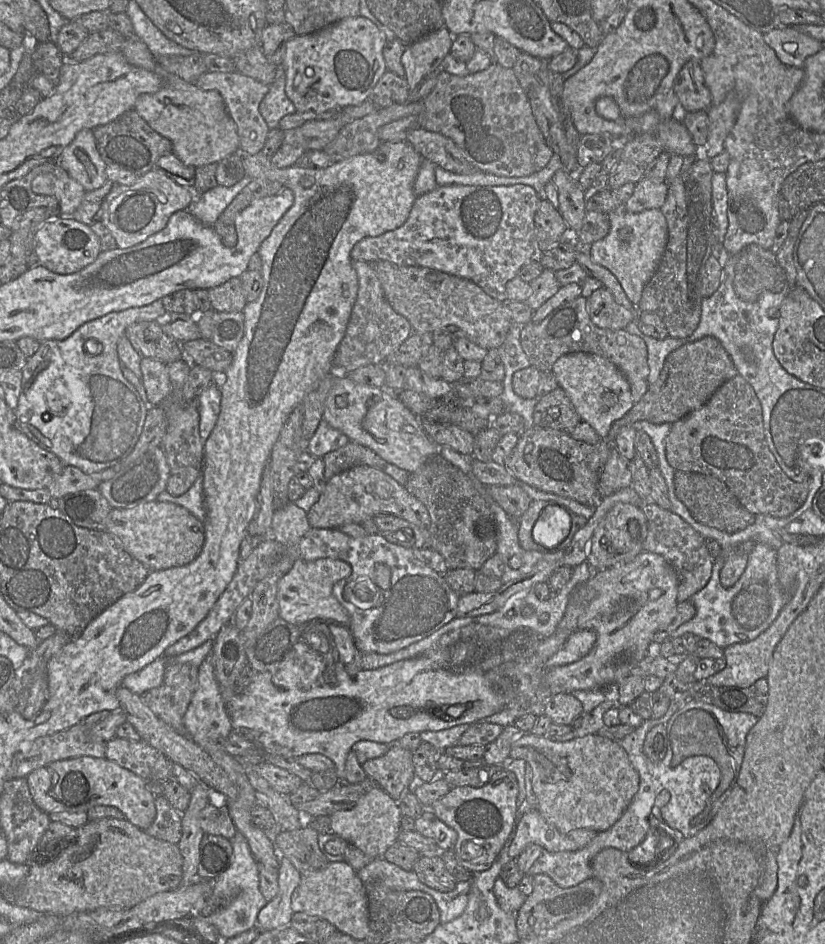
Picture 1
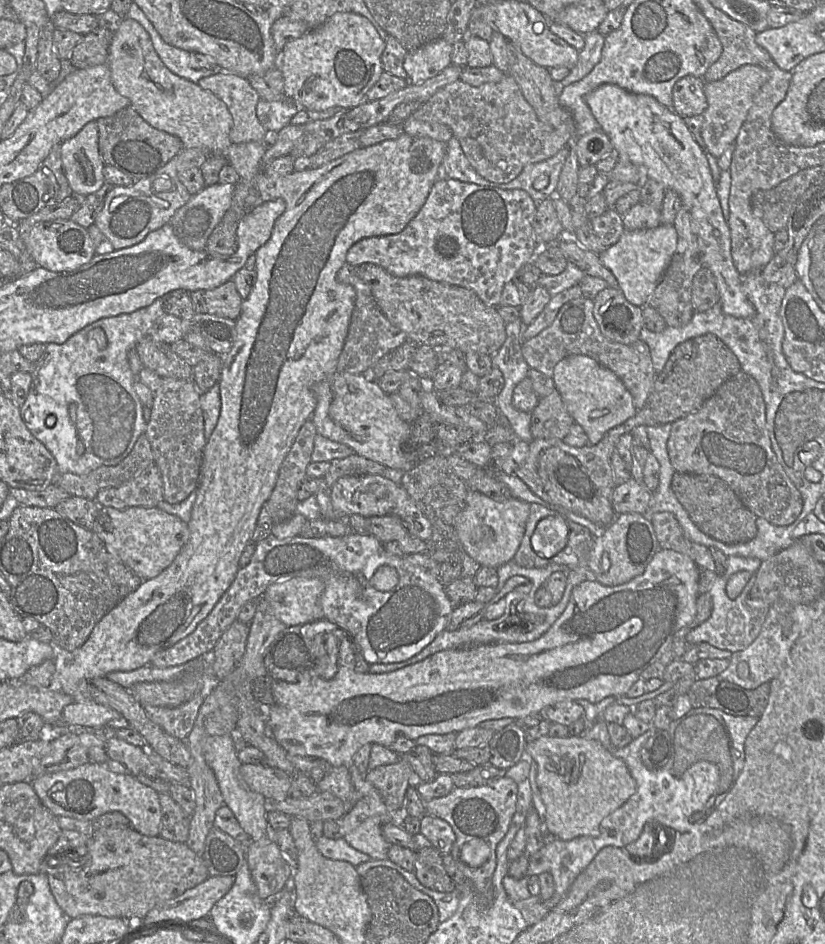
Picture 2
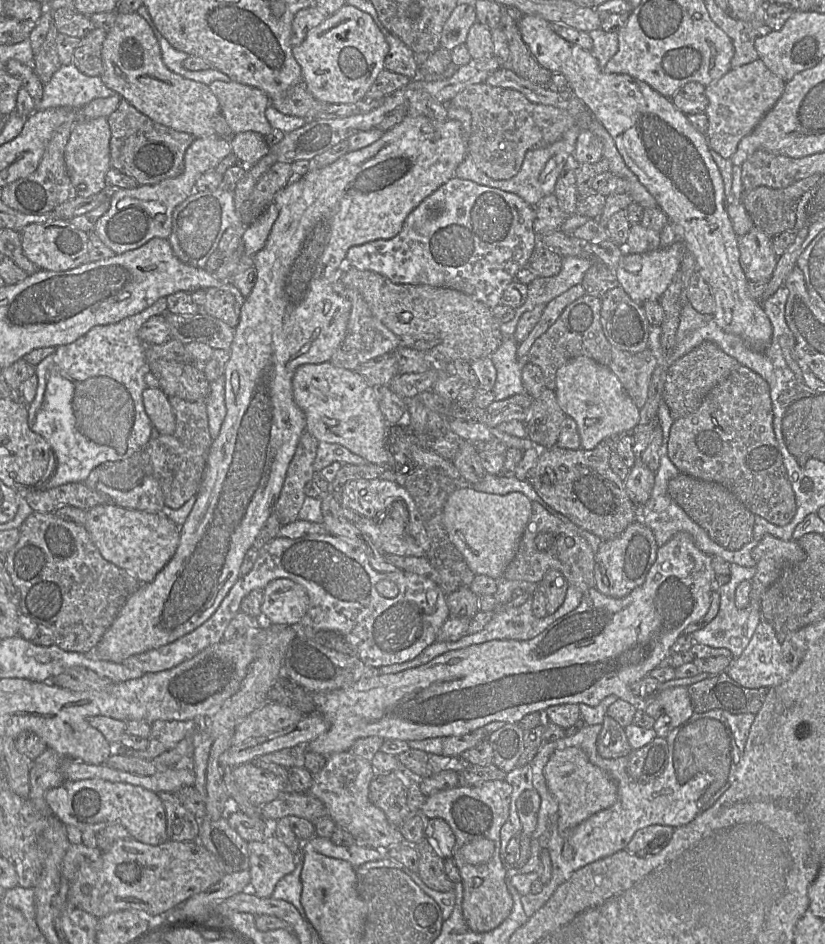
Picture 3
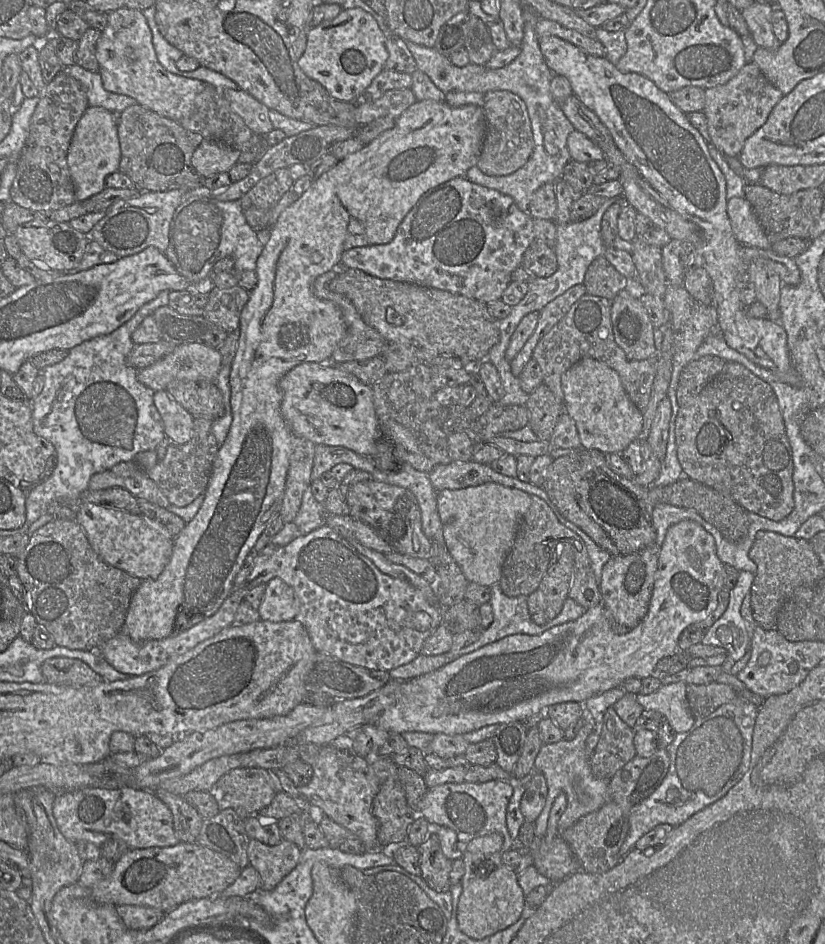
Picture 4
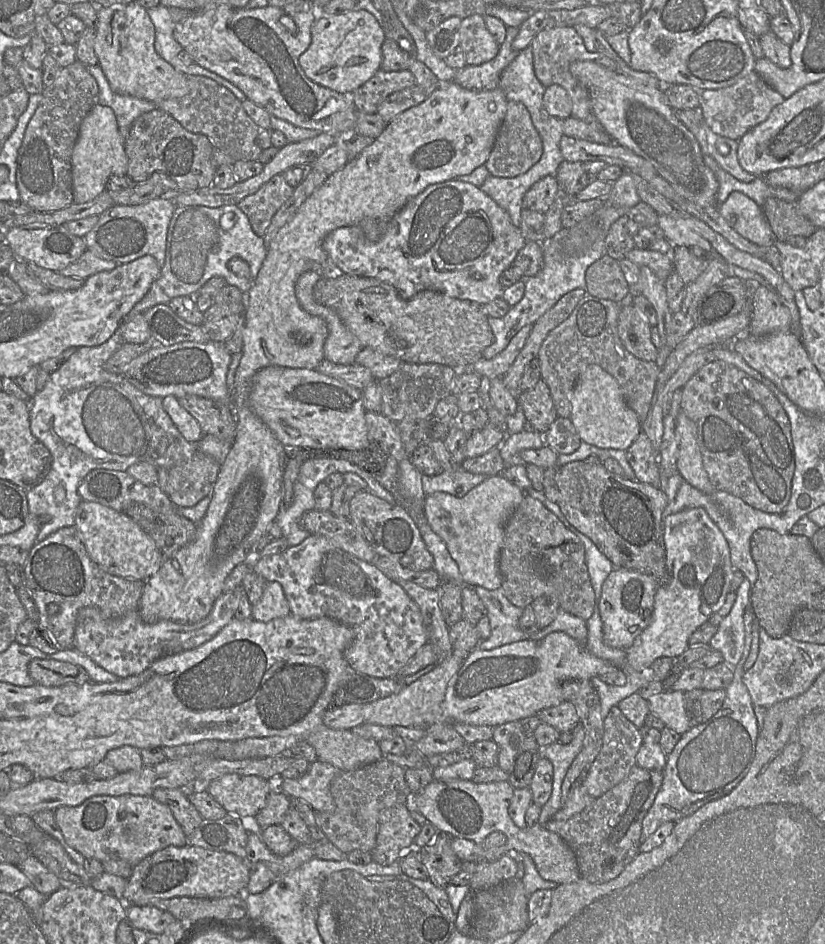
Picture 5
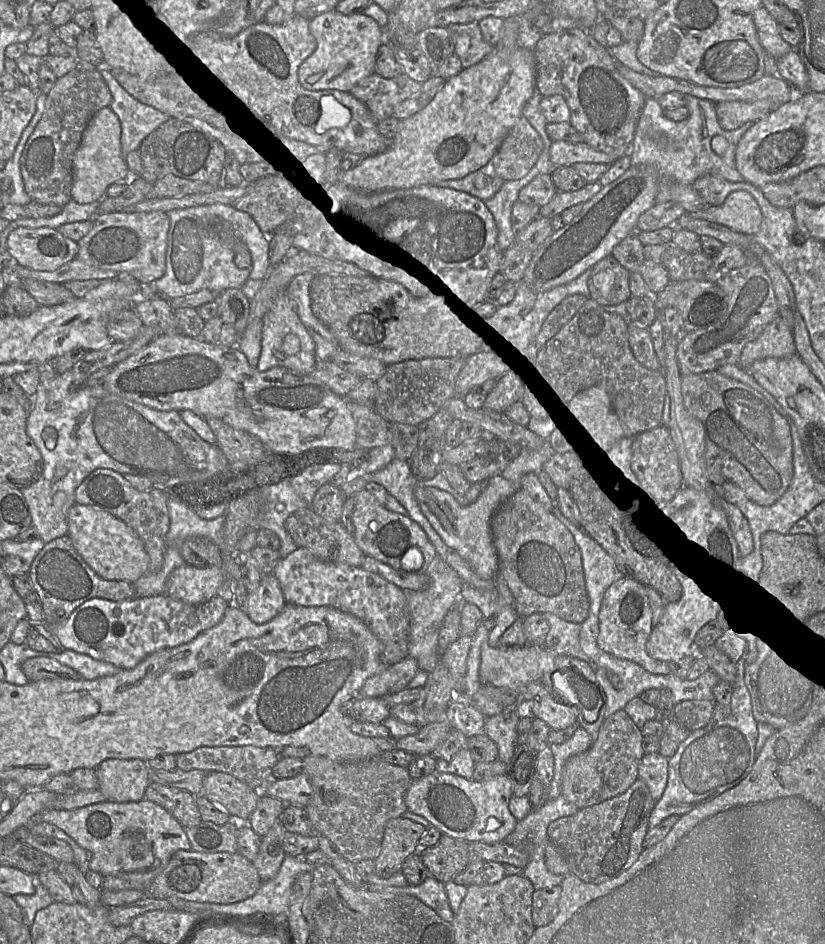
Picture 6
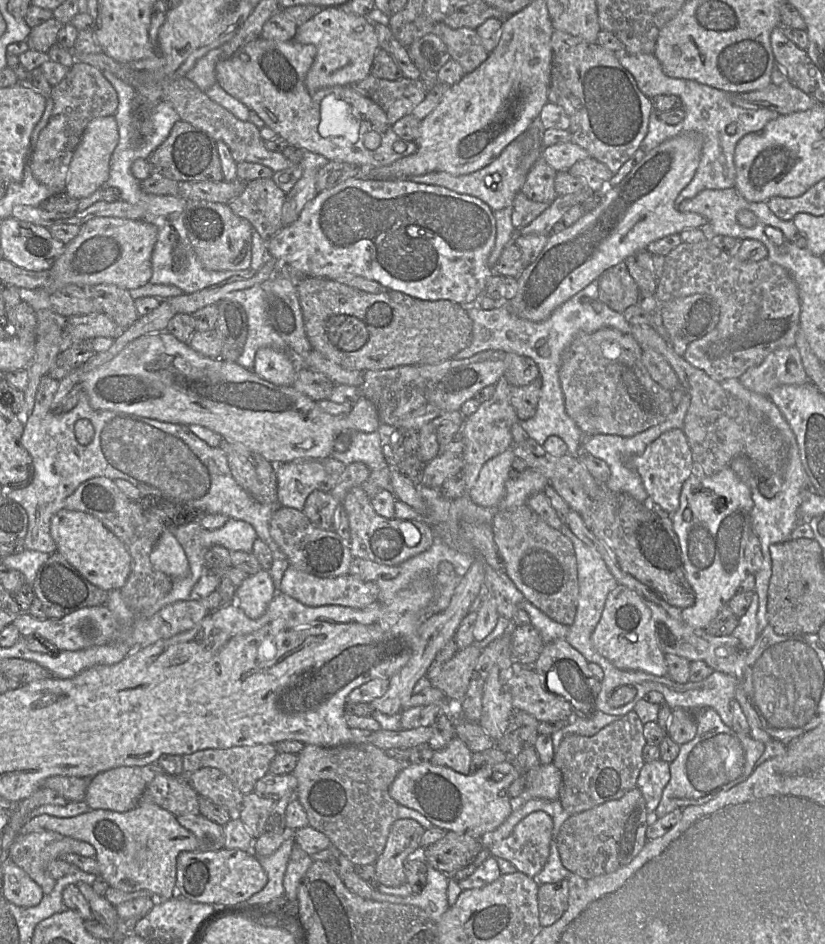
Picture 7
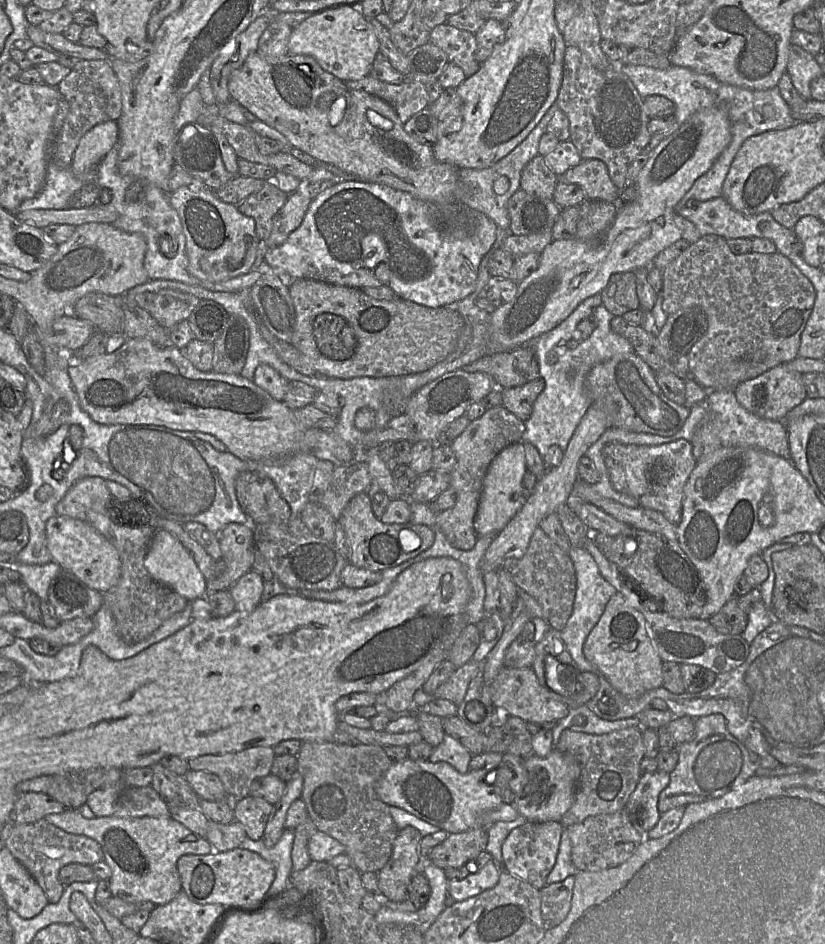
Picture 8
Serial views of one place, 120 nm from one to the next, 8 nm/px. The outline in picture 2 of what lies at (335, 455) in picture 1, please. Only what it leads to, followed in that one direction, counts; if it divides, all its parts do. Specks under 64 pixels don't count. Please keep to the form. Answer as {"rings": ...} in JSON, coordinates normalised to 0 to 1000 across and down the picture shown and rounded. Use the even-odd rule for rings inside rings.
{"rings":[[[432,480],[415,486],[405,486],[393,503],[396,514],[402,515],[412,505],[438,503],[463,503],[468,495]]]}

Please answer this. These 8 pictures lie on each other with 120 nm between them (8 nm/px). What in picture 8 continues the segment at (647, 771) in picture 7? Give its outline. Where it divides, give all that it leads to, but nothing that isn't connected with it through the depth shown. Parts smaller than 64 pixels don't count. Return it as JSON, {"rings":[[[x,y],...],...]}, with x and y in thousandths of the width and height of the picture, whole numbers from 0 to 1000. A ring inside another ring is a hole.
{"rings":[[[805,817],[778,820],[758,854],[766,874],[782,888],[801,865],[798,858],[799,842],[811,828],[812,819]]]}

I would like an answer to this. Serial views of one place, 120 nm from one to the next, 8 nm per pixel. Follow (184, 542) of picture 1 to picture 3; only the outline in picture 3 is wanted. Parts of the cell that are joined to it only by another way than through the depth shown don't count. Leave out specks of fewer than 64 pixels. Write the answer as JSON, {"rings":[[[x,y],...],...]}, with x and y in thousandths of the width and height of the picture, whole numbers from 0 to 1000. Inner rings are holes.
{"rings":[[[138,533],[105,540],[102,558],[124,590],[161,608],[171,619],[184,617],[211,589],[218,574],[218,557],[199,543],[154,539]]]}

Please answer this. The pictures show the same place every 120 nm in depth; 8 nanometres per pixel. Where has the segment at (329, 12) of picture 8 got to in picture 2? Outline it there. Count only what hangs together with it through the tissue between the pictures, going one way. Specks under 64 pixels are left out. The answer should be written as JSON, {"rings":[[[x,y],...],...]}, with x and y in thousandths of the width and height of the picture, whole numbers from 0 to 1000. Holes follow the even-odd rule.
{"rings":[[[428,12],[406,14],[392,25],[345,47],[338,56],[336,71],[343,81],[345,100],[364,114],[375,117],[392,118],[406,112],[419,115],[432,113],[444,106],[444,99],[465,75],[462,66],[465,52],[467,42],[444,18]]]}

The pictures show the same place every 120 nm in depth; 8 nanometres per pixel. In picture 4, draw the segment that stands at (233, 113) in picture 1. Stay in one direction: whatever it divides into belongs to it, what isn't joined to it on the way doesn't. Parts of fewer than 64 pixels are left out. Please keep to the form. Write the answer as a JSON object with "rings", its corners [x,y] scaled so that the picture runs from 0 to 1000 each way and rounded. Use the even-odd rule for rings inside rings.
{"rings":[[[273,93],[269,96],[280,117],[295,126],[308,142],[321,144],[332,137],[325,122],[327,115],[319,109],[292,94]]]}

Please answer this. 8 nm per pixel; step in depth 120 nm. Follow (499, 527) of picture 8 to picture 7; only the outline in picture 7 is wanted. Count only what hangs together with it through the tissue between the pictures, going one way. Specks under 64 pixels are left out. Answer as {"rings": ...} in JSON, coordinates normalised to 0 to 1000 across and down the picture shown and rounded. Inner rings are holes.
{"rings":[[[621,475],[585,492],[575,516],[568,520],[572,532],[583,537],[599,537],[612,524],[612,512],[625,485]]]}

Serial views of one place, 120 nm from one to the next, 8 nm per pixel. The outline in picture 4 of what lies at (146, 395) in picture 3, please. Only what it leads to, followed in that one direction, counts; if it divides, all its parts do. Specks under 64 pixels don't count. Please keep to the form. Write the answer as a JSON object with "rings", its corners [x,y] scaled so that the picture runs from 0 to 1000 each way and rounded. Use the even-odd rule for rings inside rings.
{"rings":[[[200,413],[188,414],[185,426],[198,446],[201,465],[217,471],[229,468],[233,463],[234,441]]]}

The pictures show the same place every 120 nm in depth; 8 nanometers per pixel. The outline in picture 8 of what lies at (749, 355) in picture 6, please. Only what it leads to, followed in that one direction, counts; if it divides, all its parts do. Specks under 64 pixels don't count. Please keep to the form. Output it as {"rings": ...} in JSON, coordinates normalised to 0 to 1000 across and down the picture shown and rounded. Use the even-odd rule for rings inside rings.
{"rings":[[[950,386],[941,387],[916,400],[897,406],[890,412],[896,428],[909,438],[926,444],[949,446],[954,438],[977,422],[972,396],[955,391]]]}

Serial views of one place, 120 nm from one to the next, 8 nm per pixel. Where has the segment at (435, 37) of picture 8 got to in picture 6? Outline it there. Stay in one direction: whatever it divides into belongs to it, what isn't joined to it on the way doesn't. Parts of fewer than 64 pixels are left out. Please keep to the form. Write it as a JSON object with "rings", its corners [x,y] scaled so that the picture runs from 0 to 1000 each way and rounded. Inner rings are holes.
{"rings":[[[579,23],[548,25],[542,30],[550,43],[550,56],[558,61],[561,73],[582,66],[596,55],[598,49],[588,43]]]}

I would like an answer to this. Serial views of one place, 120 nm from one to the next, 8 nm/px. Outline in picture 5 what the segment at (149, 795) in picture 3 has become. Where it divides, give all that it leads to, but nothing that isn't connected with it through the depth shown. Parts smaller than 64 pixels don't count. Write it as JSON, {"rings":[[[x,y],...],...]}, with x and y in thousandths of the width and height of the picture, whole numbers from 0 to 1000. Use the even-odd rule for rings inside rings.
{"rings":[[[158,841],[148,843],[113,843],[95,854],[70,855],[65,859],[65,864],[80,893],[104,910],[115,909],[120,912],[147,910],[162,918],[175,909],[204,896],[229,896],[228,887],[223,883],[207,858],[199,852],[189,849],[184,843]]]}

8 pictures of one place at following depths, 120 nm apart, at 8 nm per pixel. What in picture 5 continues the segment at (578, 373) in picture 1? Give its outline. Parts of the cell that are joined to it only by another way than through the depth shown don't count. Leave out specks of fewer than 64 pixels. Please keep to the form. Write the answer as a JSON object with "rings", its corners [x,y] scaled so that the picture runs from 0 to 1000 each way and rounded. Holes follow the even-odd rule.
{"rings":[[[714,387],[691,416],[691,445],[704,468],[759,478],[777,458],[772,439],[760,429],[747,401],[726,387]]]}

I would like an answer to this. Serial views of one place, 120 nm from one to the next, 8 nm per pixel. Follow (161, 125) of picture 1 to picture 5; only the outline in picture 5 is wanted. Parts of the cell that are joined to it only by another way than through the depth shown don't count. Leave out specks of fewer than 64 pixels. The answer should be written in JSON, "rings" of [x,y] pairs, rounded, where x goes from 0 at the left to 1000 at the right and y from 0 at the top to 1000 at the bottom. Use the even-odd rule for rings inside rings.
{"rings":[[[165,1],[154,5],[119,7],[114,54],[133,93],[145,101],[179,107],[224,102],[227,79],[213,75],[188,53],[188,30],[178,11]]]}

